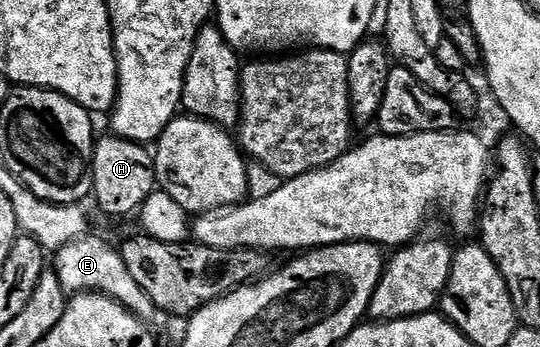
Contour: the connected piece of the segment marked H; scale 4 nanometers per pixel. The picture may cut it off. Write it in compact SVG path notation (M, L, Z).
M113 134L99 139L90 160L90 178L93 199L98 199L98 208L110 216L130 216L139 211L142 203L156 190L154 157L149 147L119 140Z

